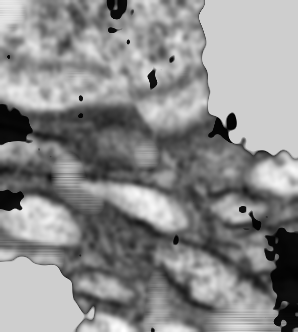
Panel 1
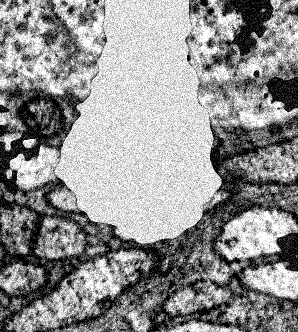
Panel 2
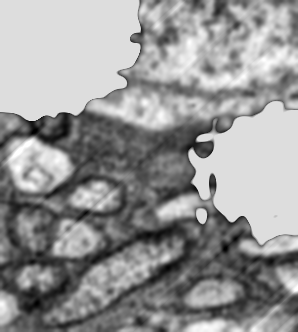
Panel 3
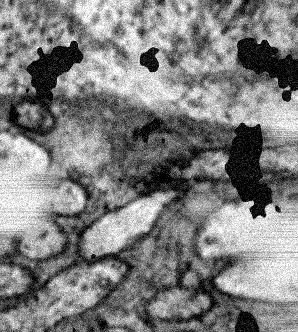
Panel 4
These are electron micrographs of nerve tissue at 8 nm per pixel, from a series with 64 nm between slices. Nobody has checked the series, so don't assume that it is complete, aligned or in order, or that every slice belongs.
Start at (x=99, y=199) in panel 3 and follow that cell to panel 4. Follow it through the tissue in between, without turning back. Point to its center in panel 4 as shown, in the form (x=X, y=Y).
(x=55, y=198)

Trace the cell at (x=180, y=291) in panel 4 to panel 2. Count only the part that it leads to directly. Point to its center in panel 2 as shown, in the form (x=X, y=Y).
(x=203, y=296)

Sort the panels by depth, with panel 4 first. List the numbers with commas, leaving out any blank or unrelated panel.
4, 1, 2, 3

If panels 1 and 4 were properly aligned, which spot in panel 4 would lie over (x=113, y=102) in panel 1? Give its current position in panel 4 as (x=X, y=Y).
(x=172, y=113)

